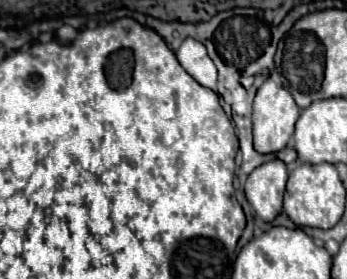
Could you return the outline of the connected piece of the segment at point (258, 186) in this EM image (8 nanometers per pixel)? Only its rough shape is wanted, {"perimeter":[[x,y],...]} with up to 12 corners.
{"perimeter":[[272,159],[246,179],[246,199],[272,223],[282,211],[288,169]]}

